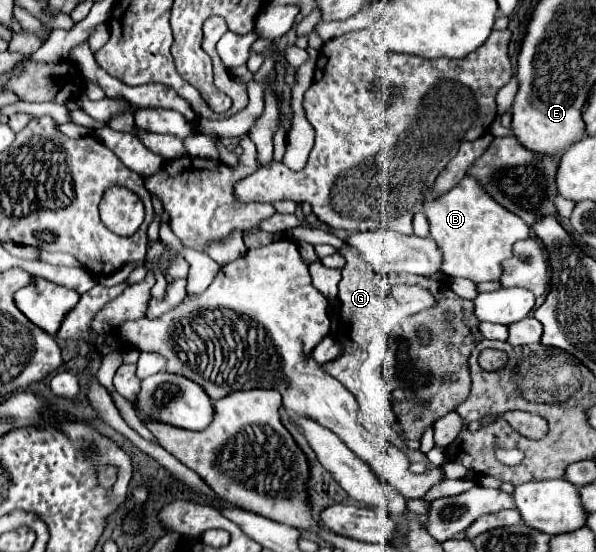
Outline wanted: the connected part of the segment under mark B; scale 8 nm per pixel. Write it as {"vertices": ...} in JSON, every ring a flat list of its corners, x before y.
{"vertices":[[465,175,451,191,439,197,427,195,423,211,431,225,431,237,443,251,441,271,449,277,465,277,475,283,499,281,501,261,511,257,513,243,529,237,527,223,491,199,473,175]]}

